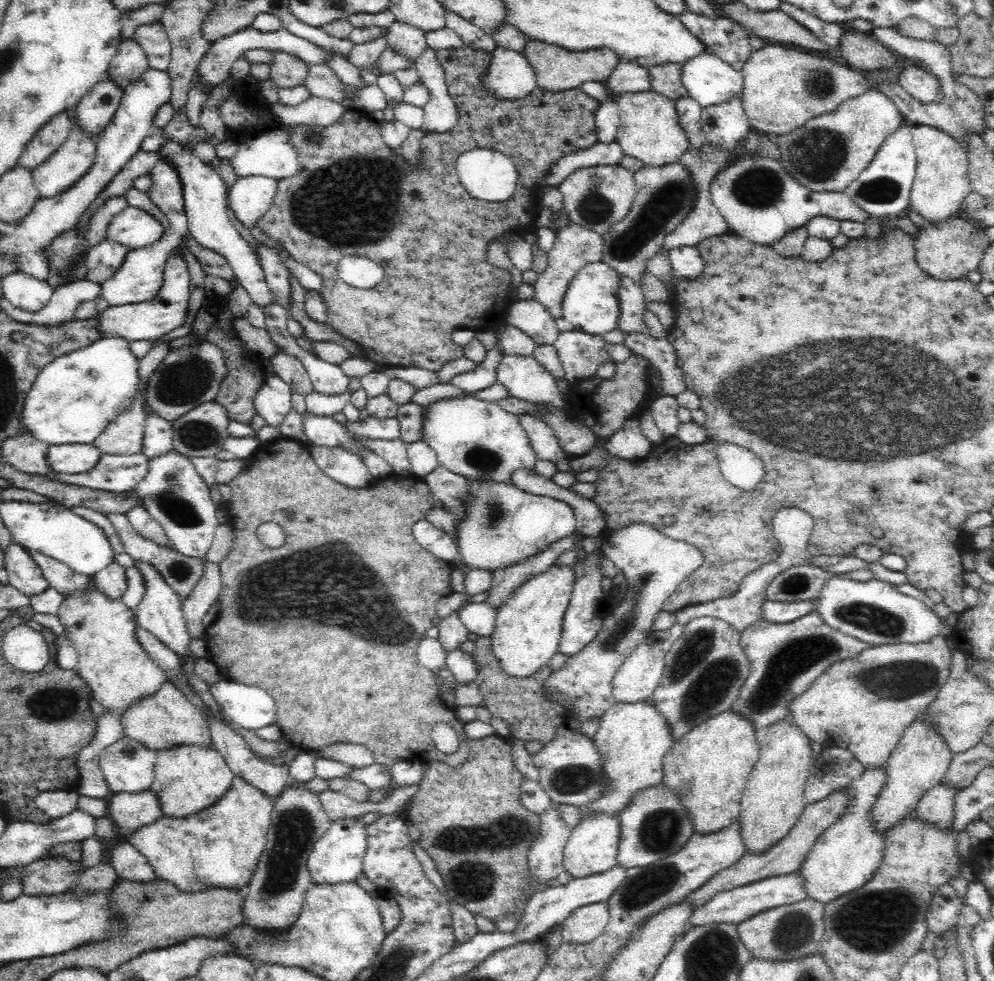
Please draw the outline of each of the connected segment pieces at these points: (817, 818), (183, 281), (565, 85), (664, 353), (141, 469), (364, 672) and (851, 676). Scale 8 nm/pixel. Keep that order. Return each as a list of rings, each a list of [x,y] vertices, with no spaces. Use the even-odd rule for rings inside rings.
[[[846,790],[834,792],[826,796],[825,800],[816,802],[815,804],[808,804],[804,808],[804,812],[796,824],[793,824],[792,830],[787,832],[782,840],[777,841],[773,846],[770,846],[762,853],[747,853],[740,860],[731,864],[727,869],[720,871],[716,876],[713,876],[706,884],[697,888],[687,896],[687,900],[691,904],[698,904],[698,907],[706,904],[707,900],[716,896],[719,892],[736,888],[739,885],[750,884],[756,880],[764,880],[768,876],[780,876],[786,872],[794,872],[799,870],[804,859],[812,850],[812,846],[816,843],[818,836],[834,824],[836,820],[845,812],[847,806]]]
[[[170,250],[163,270],[163,285],[159,296],[155,300],[143,301],[139,304],[128,304],[122,307],[110,306],[104,313],[100,313],[100,333],[122,337],[130,342],[138,340],[158,340],[164,334],[182,328],[188,322],[190,314],[191,280],[188,263],[177,250]]]
[[[530,40],[522,53],[534,69],[537,86],[548,92],[579,88],[581,84],[590,81],[604,83],[611,77],[618,63],[622,61],[618,54],[607,48],[574,52],[555,44],[534,40]]]
[[[626,334],[625,345],[634,352],[652,363],[662,377],[661,390],[665,394],[660,396],[678,396],[680,392],[686,390],[684,370],[678,365],[678,355],[676,355],[673,344],[668,338],[653,338],[642,334]]]
[[[143,452],[129,455],[102,453],[100,460],[88,472],[68,474],[52,471],[52,480],[120,493],[134,490],[148,471],[149,458]]]
[[[283,438],[274,442],[267,441],[266,443],[261,443],[256,452],[248,459],[246,468],[238,476],[234,476],[228,482],[228,486],[230,487],[230,498],[226,501],[225,510],[228,524],[232,527],[232,531],[234,531],[234,544],[232,544],[232,550],[228,552],[226,558],[223,558],[220,564],[218,564],[221,570],[222,583],[219,594],[221,611],[216,622],[205,629],[204,634],[204,641],[208,647],[207,657],[218,666],[220,674],[228,680],[260,687],[272,696],[274,707],[276,707],[274,723],[281,728],[283,739],[293,743],[294,746],[298,746],[301,750],[316,752],[331,744],[354,742],[364,745],[373,753],[375,762],[384,766],[391,767],[394,762],[404,759],[420,763],[440,760],[444,764],[453,766],[453,768],[462,764],[469,755],[468,738],[463,729],[464,723],[457,719],[453,709],[450,709],[441,699],[441,692],[438,690],[438,685],[436,685],[435,674],[425,666],[422,666],[417,657],[419,642],[426,637],[427,628],[432,626],[432,618],[437,616],[437,602],[442,597],[455,593],[451,585],[452,564],[442,561],[432,553],[424,550],[421,544],[418,544],[414,540],[414,536],[412,536],[412,524],[416,524],[422,518],[425,519],[426,512],[432,506],[441,506],[440,502],[432,496],[429,486],[424,484],[424,482],[412,482],[412,480],[392,480],[392,482],[386,480],[384,482],[384,478],[380,478],[378,486],[374,484],[374,486],[360,488],[360,490],[350,488],[350,492],[346,496],[344,485],[330,478],[318,466],[314,457],[309,453],[308,448],[302,446],[297,441]],[[264,522],[274,522],[284,528],[286,544],[282,548],[268,548],[260,542],[260,539],[256,536],[256,530]],[[402,576],[406,576],[406,584],[398,584]],[[410,578],[412,578],[414,594],[416,596],[412,596],[410,590],[408,590],[408,586],[410,586],[408,580]],[[260,606],[264,608],[266,614],[260,612]],[[438,723],[446,723],[457,732],[459,746],[456,752],[452,754],[440,752],[435,742],[431,739],[432,728]]]
[[[942,635],[918,644],[868,645],[868,648],[862,648],[856,656],[846,660],[842,658],[830,664],[830,668],[826,668],[810,684],[810,688],[806,688],[800,696],[794,696],[786,706],[790,711],[790,720],[795,722],[812,742],[821,744],[823,749],[830,746],[846,748],[864,768],[884,766],[910,722],[926,710],[946,684],[950,652],[946,637]]]

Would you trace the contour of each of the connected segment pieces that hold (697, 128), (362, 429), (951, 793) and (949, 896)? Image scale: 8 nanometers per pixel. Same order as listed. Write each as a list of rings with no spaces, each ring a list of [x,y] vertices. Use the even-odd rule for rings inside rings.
[[[682,98],[675,102],[679,125],[688,137],[688,142],[692,149],[701,149],[707,142],[706,135],[703,132],[701,112],[702,107],[696,100],[690,98]]]
[[[368,415],[362,420],[344,420],[345,429],[356,438],[370,438],[371,440],[397,440],[400,437],[397,417],[378,418]]]
[[[934,786],[918,804],[916,815],[920,821],[937,824],[937,828],[948,828],[953,822],[956,790],[946,786]]]
[[[950,883],[937,887],[937,891],[931,898],[928,914],[926,914],[929,932],[941,936],[942,932],[954,927],[964,906],[963,899],[957,895],[956,889]]]

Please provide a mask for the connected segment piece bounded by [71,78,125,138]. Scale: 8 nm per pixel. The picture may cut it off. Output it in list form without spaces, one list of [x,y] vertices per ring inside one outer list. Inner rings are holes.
[[[109,78],[98,80],[71,111],[72,121],[97,138],[121,106],[124,92]]]

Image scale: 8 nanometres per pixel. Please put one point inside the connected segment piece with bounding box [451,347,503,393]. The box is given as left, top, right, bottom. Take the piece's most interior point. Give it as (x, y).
(486, 374)

